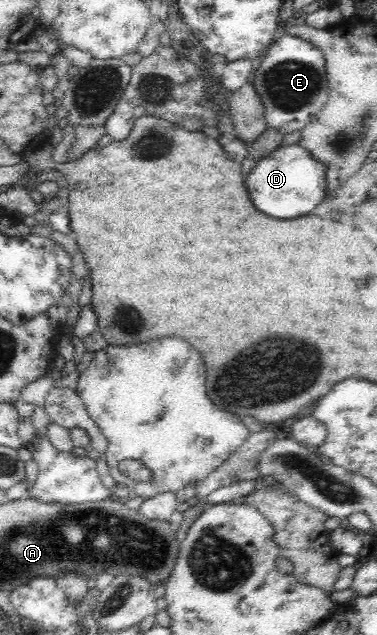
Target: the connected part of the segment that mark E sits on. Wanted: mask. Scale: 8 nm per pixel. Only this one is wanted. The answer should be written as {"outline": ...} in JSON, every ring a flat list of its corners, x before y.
{"outline":[[287,33,274,40,263,53,252,80,264,107,266,124,284,135,303,129,328,98,324,53,314,43]]}

